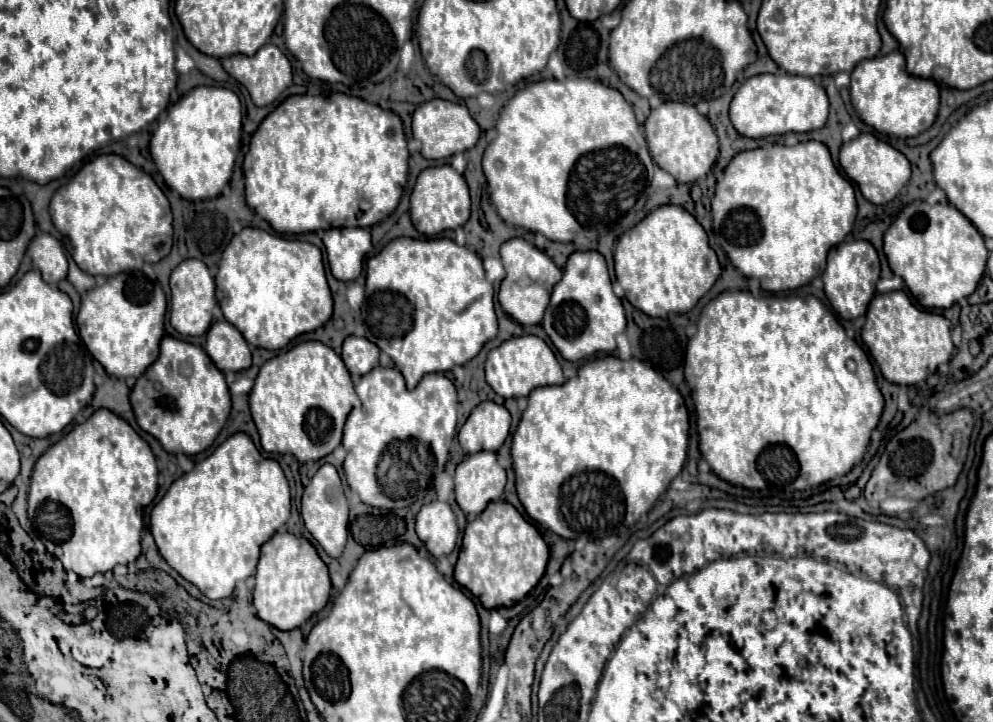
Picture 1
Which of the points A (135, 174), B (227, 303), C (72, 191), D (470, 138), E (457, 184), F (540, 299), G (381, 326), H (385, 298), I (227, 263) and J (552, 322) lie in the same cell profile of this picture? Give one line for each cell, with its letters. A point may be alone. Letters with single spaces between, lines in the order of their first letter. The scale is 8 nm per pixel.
A C
B I
D
E
F
G H
J

